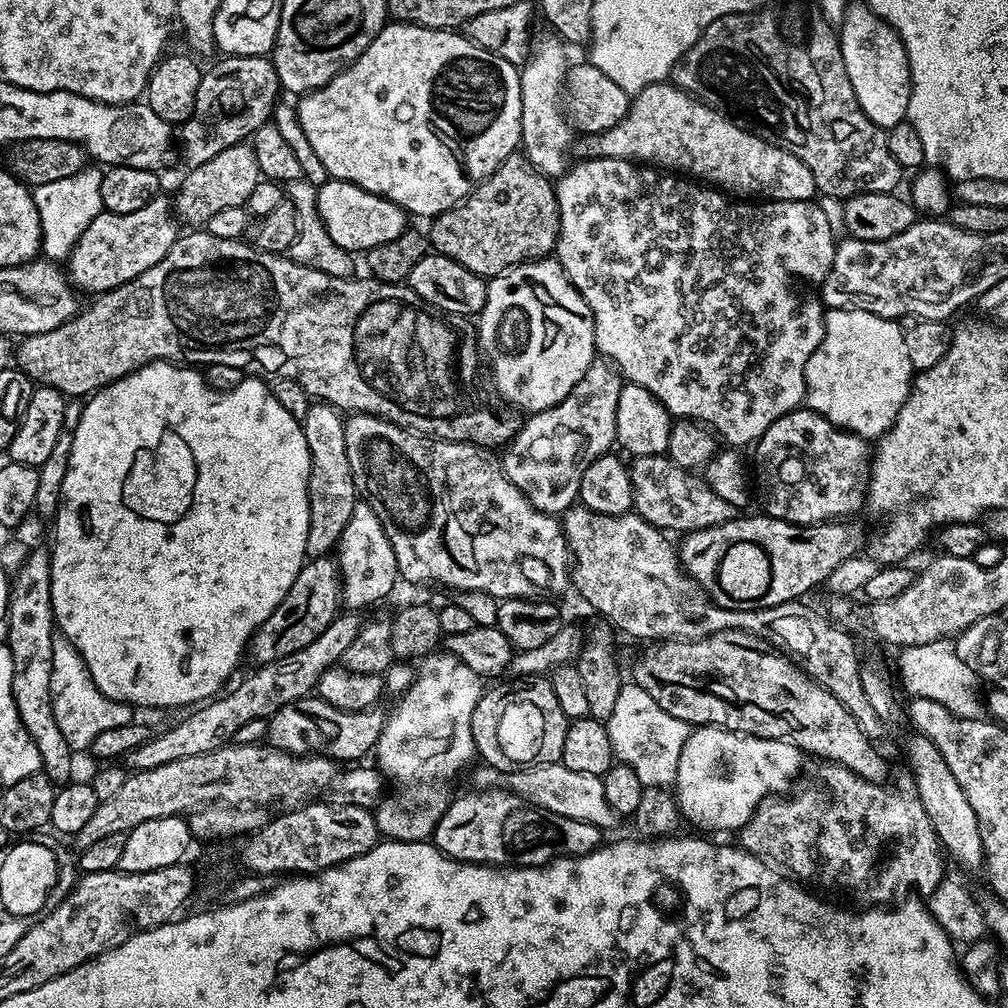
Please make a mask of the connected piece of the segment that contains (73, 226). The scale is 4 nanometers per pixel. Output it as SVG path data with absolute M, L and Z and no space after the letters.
M85 166L72 177L59 178L56 182L46 182L32 188L32 197L40 215L40 246L43 255L53 262L67 261L74 246L90 222L103 209L102 178L104 172L99 167Z

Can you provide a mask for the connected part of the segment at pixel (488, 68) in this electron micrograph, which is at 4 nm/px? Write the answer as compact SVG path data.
M388 22L349 68L344 68L333 80L326 82L326 86L316 88L313 92L303 93L296 104L296 113L302 122L302 130L306 130L306 138L310 146L314 146L314 154L318 154L322 166L326 166L331 179L345 180L362 186L362 190L370 190L370 194L385 196L387 200L394 202L413 217L416 215L435 218L465 200L477 184L487 180L507 156L513 155L520 148L522 130L520 74L517 65L506 62L506 58L498 58L498 54L478 46L459 31L424 28L421 24Z

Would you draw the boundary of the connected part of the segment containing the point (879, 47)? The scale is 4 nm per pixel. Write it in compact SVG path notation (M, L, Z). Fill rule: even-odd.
M852 2L845 8L843 20L839 21L838 39L846 74L850 74L850 86L854 86L854 98L858 98L858 106L862 106L866 118L885 130L905 123L912 75L900 35L880 16L873 14L867 3Z

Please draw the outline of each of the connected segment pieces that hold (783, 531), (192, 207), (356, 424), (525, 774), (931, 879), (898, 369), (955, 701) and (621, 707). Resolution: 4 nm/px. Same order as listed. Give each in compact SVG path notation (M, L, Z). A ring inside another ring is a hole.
M757 514L757 516L737 515L735 520L727 520L719 528L707 528L687 533L678 544L680 567L687 572L692 580L695 576L704 578L706 572L712 572L712 564L720 556L730 542L738 540L756 540L766 542L766 548L774 552L774 584L772 592L764 600L764 608L790 604L799 601L800 596L807 594L811 588L825 583L842 562L857 555L866 542L866 532L852 522L825 522L823 524L791 524L773 516Z
M251 143L235 144L222 154L214 154L210 162L202 162L191 169L192 172L180 184L180 189L174 196L174 212L181 221L188 226L204 226L220 210L226 207L243 208L248 203L254 186L262 179L258 158L254 154ZM184 219L184 220L183 220Z
M365 412L349 415L344 421L346 434L346 458L350 461L350 474L354 478L354 486L362 497L363 503L378 514L378 522L382 522L382 530L386 530L386 538L390 538L390 546L394 546L396 570L412 584L424 584L433 580L436 584L445 584L451 590L482 590L486 594L502 600L531 600L548 598L551 592L564 592L570 588L570 553L564 541L564 530L561 521L555 516L539 512L520 491L506 478L501 457L491 448L481 448L479 444L466 444L463 440L438 440L431 436L421 436L419 432L402 431L396 424L391 424L383 416L371 416Z
M563 762L558 764L529 764L519 770L501 770L480 766L476 772L475 787L480 790L503 788L506 792L514 792L524 797L535 807L565 816L578 822L590 822L595 828L607 830L618 820L616 811L606 802L606 790L601 777L594 774L578 774L578 770L570 770Z
M824 762L819 766L820 776L828 787L828 801L824 804L824 796L816 788L797 787L791 795L767 796L757 806L750 822L739 829L739 847L813 889L841 892L857 900L860 906L891 905L888 903L895 896L903 897L908 894L903 892L911 888L917 888L921 892L919 895L927 898L942 881L942 850L936 832L926 818L926 810L922 810L922 802L916 797L915 787L887 788L887 783L863 780L835 762Z
M830 308L824 312L824 341L818 350L814 350L814 354L810 354L810 362L806 362L806 404L836 427L872 442L883 436L898 418L898 410L902 410L912 388L913 375L910 354L906 351L906 342L902 339L897 321L870 314L866 310Z
M951 639L935 640L929 644L910 646L899 649L900 680L909 692L909 697L921 700L933 700L946 710L964 720L974 720L981 715L982 700L975 696L975 684L978 677L958 658L955 643Z
M634 682L621 683L614 710L606 721L612 755L619 763L630 766L646 788L668 788L675 785L678 758L690 735L690 726L674 714L666 714L642 686Z

